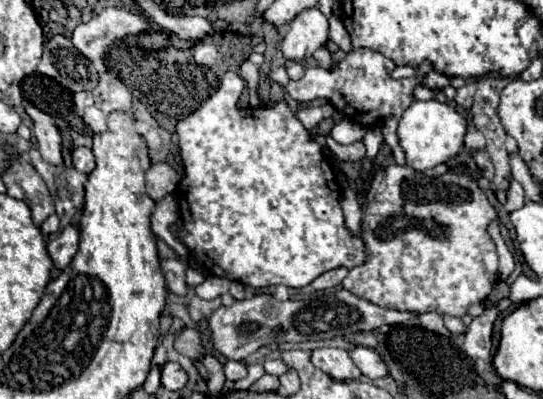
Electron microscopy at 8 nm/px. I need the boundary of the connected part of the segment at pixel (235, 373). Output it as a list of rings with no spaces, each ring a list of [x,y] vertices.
[[[225,362],[225,366],[223,366],[223,370],[225,370],[225,376],[227,376],[227,380],[241,380],[241,378],[245,378],[247,376],[247,368],[245,368],[245,364],[243,362]]]

